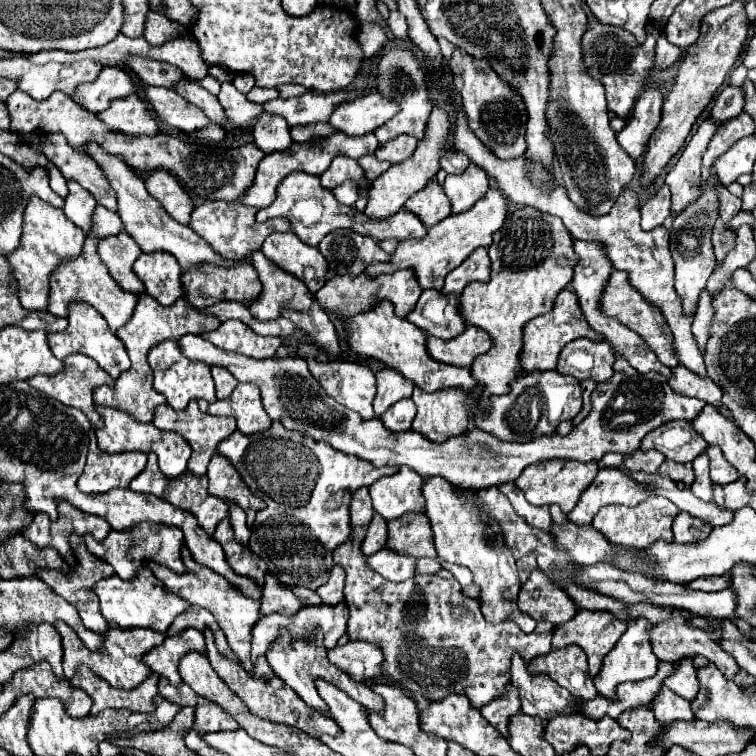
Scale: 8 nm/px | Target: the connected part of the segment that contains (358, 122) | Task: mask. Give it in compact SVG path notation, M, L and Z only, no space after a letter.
M370 91L352 101L340 103L328 123L336 131L346 131L348 135L364 135L384 125L398 111L400 109L394 101L388 101L378 91Z

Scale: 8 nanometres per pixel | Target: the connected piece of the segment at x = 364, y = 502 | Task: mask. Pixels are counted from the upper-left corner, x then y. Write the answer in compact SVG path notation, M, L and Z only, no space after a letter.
M360 487L352 495L350 517L352 517L352 539L346 541L342 547L334 549L334 563L346 569L346 587L344 587L344 601L350 609L348 619L348 637L350 639L364 639L372 645L380 645L384 649L384 665L382 673L398 687L422 695L430 701L440 701L452 693L466 695L470 705L480 709L488 705L492 699L504 693L504 685L510 681L510 659L514 653L520 653L524 661L530 661L536 655L546 655L552 649L552 633L554 625L548 621L538 621L534 635L526 635L520 631L518 625L512 621L504 621L500 625L488 625L484 615L480 613L480 599L466 597L460 589L460 583L452 579L442 579L440 575L414 575L404 583L392 583L374 569L368 569L368 557L362 553L360 545L364 541L366 529L374 517L372 501L368 487Z

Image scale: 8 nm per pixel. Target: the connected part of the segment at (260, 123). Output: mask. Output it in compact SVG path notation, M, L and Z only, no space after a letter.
M262 113L252 129L254 143L264 151L264 153L274 153L274 151L284 151L292 145L290 139L290 127L282 117L276 117L274 113Z

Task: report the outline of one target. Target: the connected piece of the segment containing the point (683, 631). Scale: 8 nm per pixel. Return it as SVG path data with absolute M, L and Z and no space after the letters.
M676 611L668 621L664 621L664 623L658 623L658 625L652 625L652 647L654 647L654 653L656 653L656 657L660 659L660 661L678 661L678 659L682 659L682 657L692 657L694 653L700 653L700 655L704 655L708 661L712 661L722 673L724 673L724 677L734 677L738 671L740 671L740 667L736 665L736 661L732 659L732 657L728 657L720 647L716 647L716 639L714 637L710 637L710 635L706 635L702 629L696 629L696 627L692 627L692 625L688 625L686 621L684 621L684 617L686 615L690 615L690 613L686 613L686 611Z

